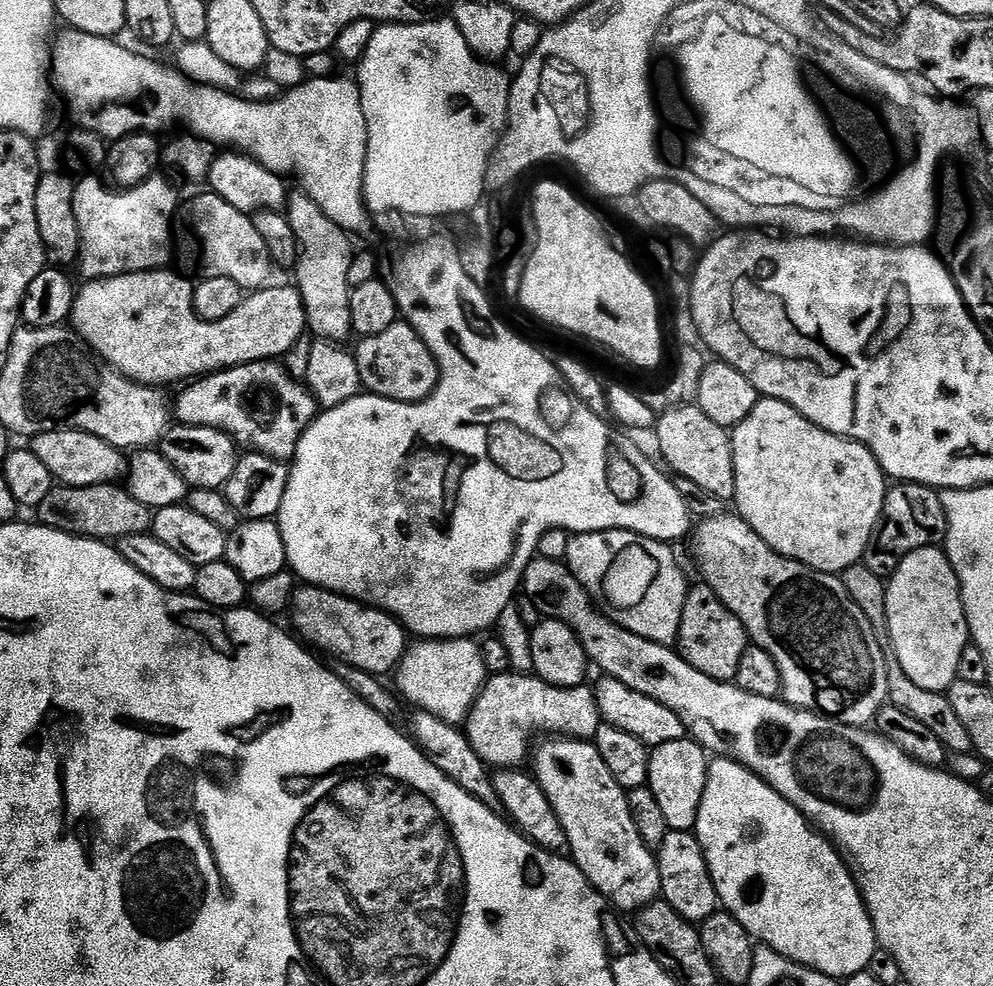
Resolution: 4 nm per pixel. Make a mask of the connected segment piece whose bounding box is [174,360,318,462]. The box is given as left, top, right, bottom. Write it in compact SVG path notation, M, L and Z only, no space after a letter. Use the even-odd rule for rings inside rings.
M259 360L253 364L223 368L221 372L210 372L206 376L201 376L191 381L185 387L188 389L177 398L176 408L174 404L175 419L181 425L220 429L245 453L256 453L270 460L279 460L281 462L291 461L302 434L316 420L318 405L315 397L312 396L308 388L299 379L296 381L292 376L284 376L284 368L280 364L283 363L276 360ZM252 388L276 388L276 400L280 405L276 408L276 417L269 424L259 424L252 417L251 410L248 409L248 395L251 394Z

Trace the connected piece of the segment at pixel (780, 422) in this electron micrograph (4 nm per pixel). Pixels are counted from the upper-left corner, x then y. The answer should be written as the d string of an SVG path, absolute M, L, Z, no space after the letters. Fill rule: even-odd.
M767 398L757 399L754 410L750 410L748 417L737 428L731 429L730 435L732 438L732 457L734 458L734 478L736 479L735 511L775 552L781 552L786 558L797 560L799 564L805 564L807 568L833 574L842 574L850 566L863 561L864 551L870 542L872 531L876 529L878 518L882 514L886 491L884 471L880 469L880 463L874 458L872 451L866 446L862 446L858 441L848 439L847 436L830 434L826 430L822 430L817 424L810 422L802 414L798 414L798 410L794 410L794 406L781 400Z

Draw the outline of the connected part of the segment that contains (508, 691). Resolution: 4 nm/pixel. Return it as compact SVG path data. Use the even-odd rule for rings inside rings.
M511 671L501 672L499 674L489 675L488 679L484 682L484 687L481 688L478 698L474 702L471 709L468 711L468 717L462 725L462 731L467 736L470 746L474 746L474 754L478 754L478 758L482 758L485 764L491 766L496 770L512 770L520 764L524 759L529 759L530 748L528 752L528 739L531 738L535 732L552 732L548 734L555 734L560 738L571 738L573 740L587 740L591 741L595 737L596 732L600 729L602 721L600 719L600 711L596 705L596 694L595 691L587 683L579 684L573 688L559 688L558 686L550 686L546 681L541 680L539 676L535 674L513 674Z

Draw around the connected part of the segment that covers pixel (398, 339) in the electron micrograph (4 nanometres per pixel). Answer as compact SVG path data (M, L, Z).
M406 322L392 324L382 334L365 336L359 343L354 357L363 387L371 395L397 400L399 404L417 404L435 390L440 371L434 354L430 354L426 342Z

